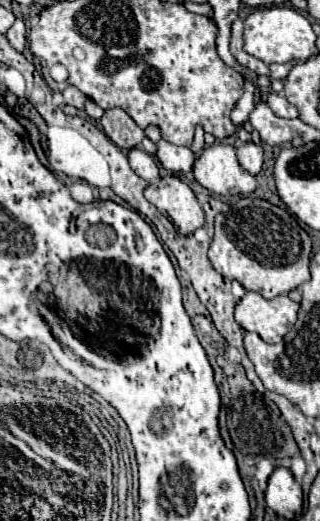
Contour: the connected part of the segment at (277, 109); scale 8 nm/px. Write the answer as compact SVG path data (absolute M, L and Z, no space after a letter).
M268 94L266 98L266 104L270 106L270 110L280 116L280 118L298 118L298 110L296 106L292 106L284 94Z

